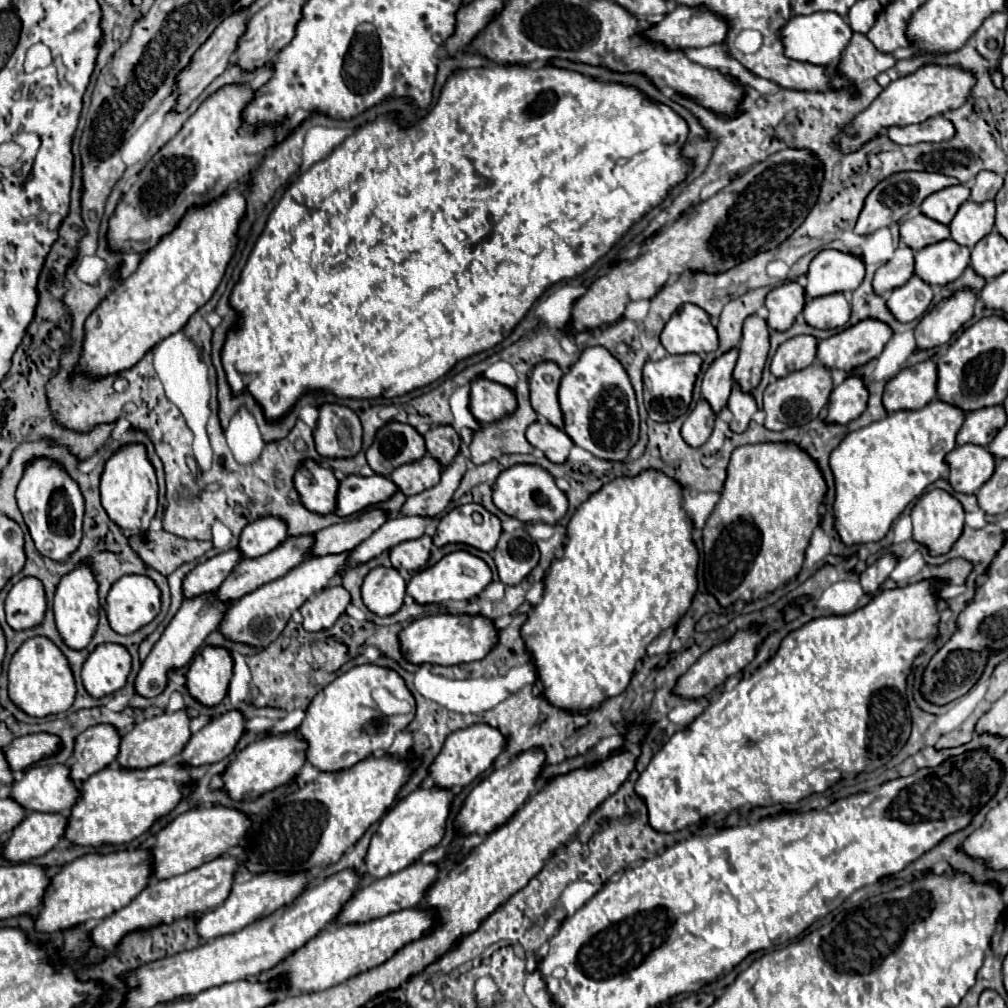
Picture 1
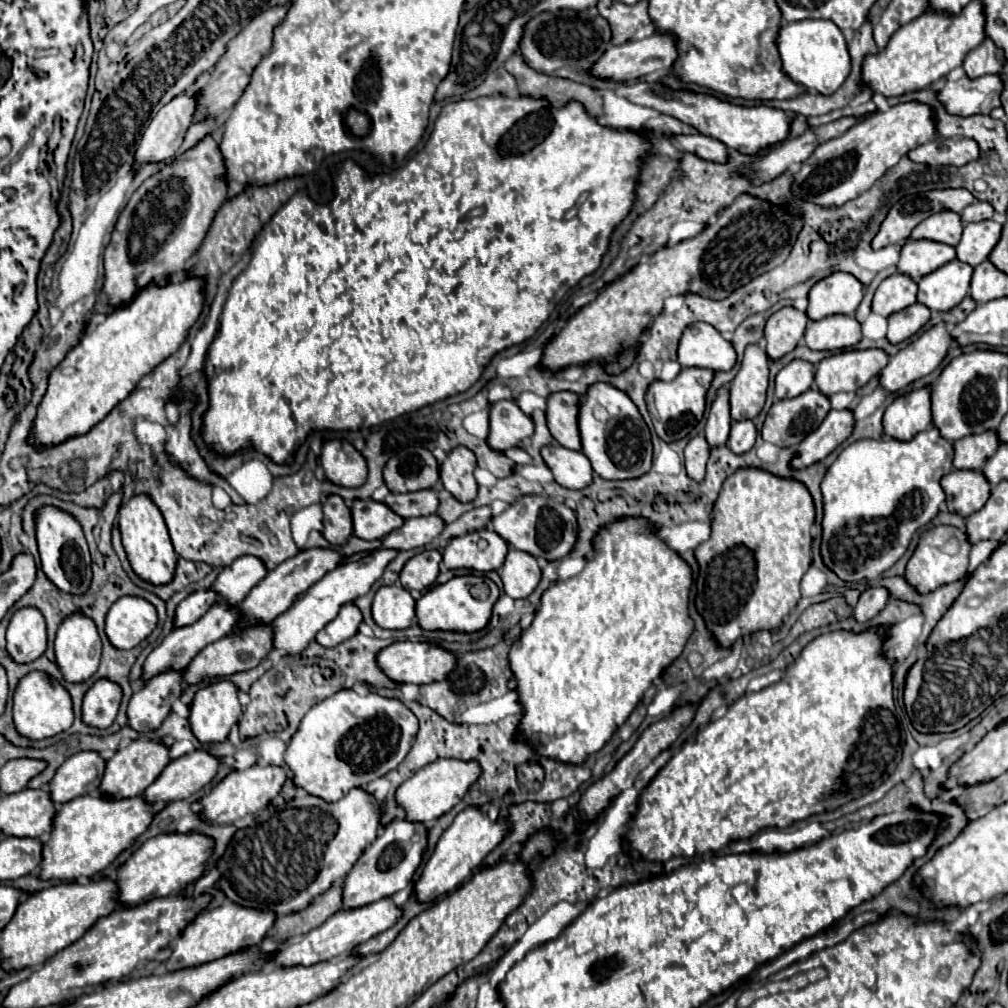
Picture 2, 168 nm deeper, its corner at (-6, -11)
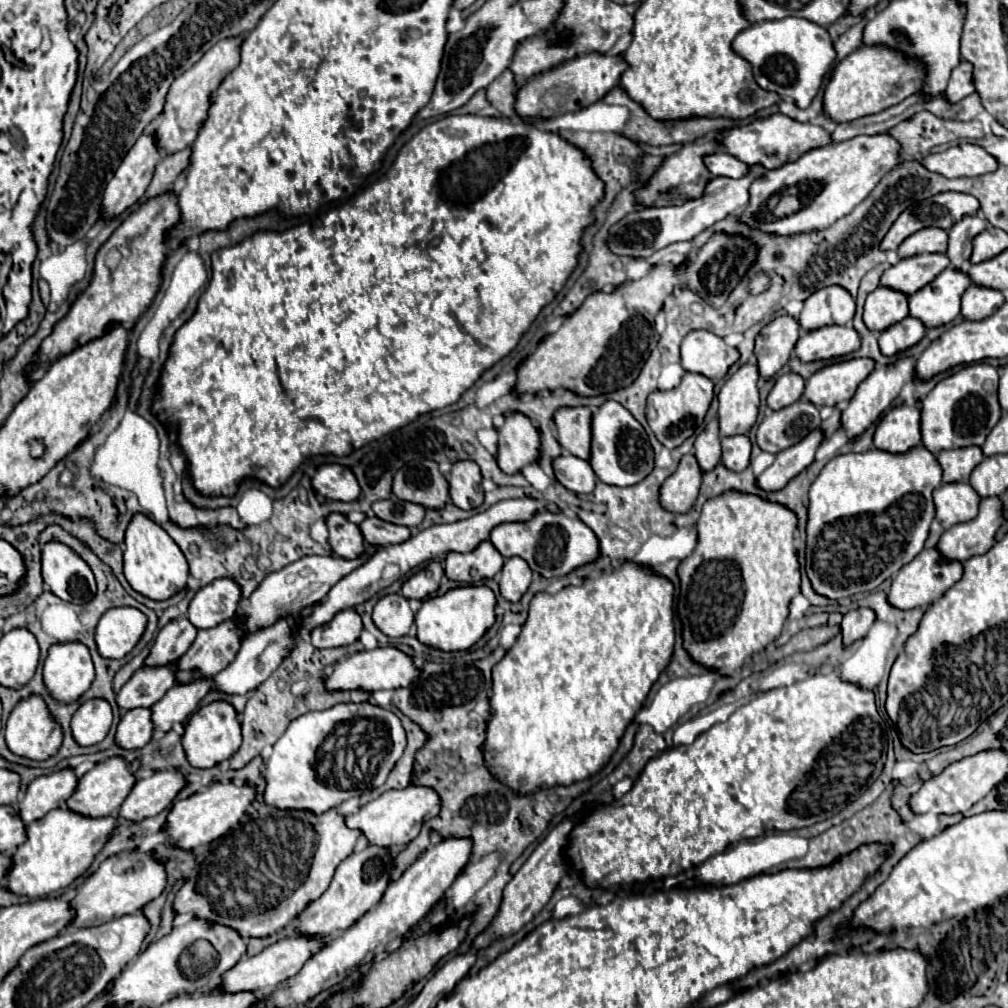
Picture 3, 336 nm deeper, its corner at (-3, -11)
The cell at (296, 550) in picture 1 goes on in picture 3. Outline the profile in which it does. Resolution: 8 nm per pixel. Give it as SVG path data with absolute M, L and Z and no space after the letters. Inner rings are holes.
M166 665L162 669L138 669L120 689L116 703L124 711L136 707L150 709L170 687L174 687L174 665Z

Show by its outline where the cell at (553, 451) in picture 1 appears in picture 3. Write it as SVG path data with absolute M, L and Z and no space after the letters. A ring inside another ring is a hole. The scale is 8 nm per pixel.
M562 453L558 461L554 461L556 479L574 493L592 493L596 485L596 473L592 471L588 461L582 461L570 453Z

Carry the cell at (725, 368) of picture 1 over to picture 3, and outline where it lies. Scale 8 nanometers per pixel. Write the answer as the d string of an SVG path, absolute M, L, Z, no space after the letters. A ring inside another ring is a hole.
M710 421L706 429L694 441L694 455L698 459L700 469L712 471L720 463L720 435L718 435L718 421Z

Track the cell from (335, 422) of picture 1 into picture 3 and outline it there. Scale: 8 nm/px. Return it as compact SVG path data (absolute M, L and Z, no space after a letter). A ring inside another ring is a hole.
M322 465L312 477L312 489L334 501L354 501L360 495L354 473L342 465Z

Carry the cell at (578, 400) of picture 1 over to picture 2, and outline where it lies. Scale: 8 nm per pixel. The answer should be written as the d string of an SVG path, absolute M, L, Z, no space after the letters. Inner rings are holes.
M597 381L589 385L587 393L579 401L577 425L581 435L581 451L593 465L593 471L603 479L633 479L641 477L651 469L651 437L649 429L629 395L621 389L615 389L611 383ZM603 407L607 421L599 421L595 409Z

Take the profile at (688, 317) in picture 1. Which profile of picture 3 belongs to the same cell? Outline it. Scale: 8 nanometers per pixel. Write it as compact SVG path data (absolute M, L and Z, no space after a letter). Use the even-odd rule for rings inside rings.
M690 331L682 341L682 367L712 381L722 379L738 361L740 353L710 331Z

